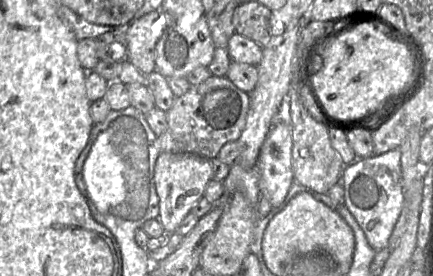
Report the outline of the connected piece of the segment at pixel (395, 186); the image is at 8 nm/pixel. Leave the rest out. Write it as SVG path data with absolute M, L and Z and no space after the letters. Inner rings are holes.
M395 149L378 156L357 159L352 164L346 165L341 184L344 189L344 205L363 230L369 245L376 252L388 247L389 238L405 202L400 150Z

